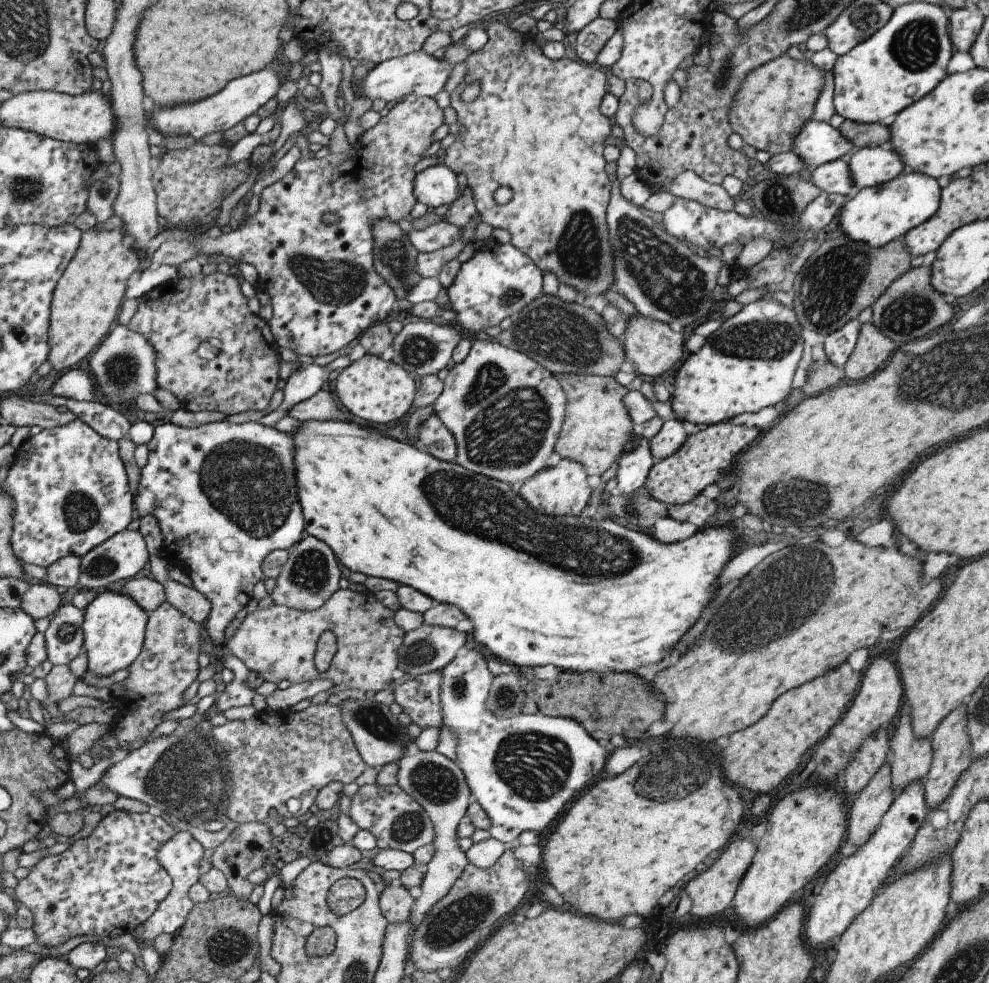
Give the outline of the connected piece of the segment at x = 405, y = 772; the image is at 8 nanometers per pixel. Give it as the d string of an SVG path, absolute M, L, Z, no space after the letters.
M411 746L409 752L397 762L397 766L396 785L427 813L434 830L434 839L431 842L434 844L434 854L422 869L422 882L416 889L414 905L410 912L411 927L408 933L410 940L414 926L419 924L431 905L450 889L468 863L465 853L457 846L456 840L459 838L455 835L455 829L461 817L466 814L470 792L458 764L435 750L421 752Z

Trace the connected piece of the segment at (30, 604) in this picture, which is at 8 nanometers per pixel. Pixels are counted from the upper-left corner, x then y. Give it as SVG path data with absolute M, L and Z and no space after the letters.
M46 581L45 584L33 584L23 599L23 610L27 611L35 620L55 614L61 607L61 594L55 585Z

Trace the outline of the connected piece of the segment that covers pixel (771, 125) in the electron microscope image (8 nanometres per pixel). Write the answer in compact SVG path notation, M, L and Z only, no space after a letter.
M781 55L747 73L747 76L740 82L727 111L732 132L739 134L743 144L753 146L756 150L764 150L771 155L787 152L792 148L792 138L795 136L796 130L807 119L811 119L816 96L824 83L822 77L824 72L809 60L804 63Z

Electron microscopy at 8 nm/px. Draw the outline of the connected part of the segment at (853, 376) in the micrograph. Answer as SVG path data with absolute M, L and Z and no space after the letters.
M870 322L862 324L854 349L842 366L845 377L849 380L866 379L871 372L876 372L893 350L895 350L895 343L883 336L875 326Z

